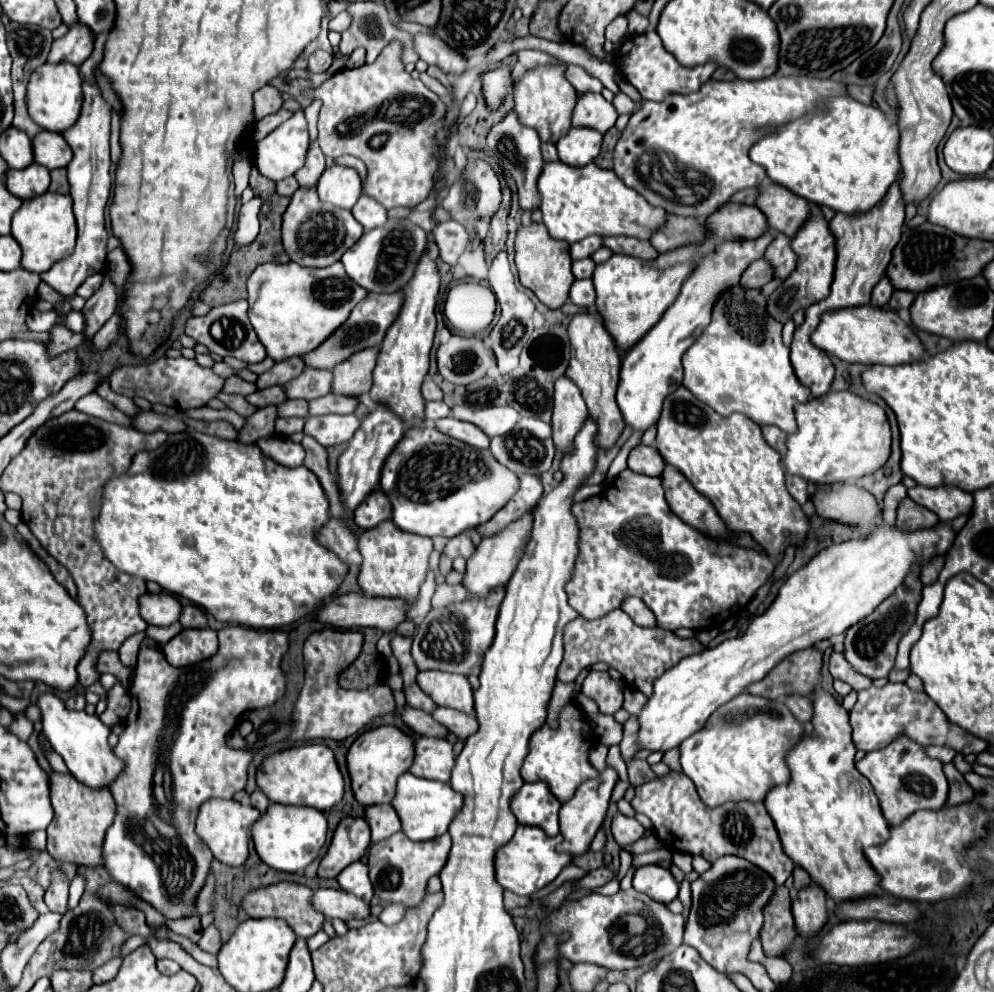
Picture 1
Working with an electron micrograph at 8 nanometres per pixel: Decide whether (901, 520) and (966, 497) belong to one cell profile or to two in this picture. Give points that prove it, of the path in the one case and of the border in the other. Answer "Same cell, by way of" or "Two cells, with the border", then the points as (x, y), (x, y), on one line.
Two cells, with the border (907, 495), (918, 504), (924, 506), (924, 508), (934, 512), (939, 518), (939, 523)

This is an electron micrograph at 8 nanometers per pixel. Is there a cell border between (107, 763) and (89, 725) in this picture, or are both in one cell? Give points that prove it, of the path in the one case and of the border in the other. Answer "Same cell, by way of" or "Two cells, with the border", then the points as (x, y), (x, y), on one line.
Same cell, by way of (99, 754)

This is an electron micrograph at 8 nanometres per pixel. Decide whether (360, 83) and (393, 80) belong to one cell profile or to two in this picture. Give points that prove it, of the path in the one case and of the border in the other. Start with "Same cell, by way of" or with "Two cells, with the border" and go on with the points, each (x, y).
Same cell, by way of (372, 85), (384, 92)

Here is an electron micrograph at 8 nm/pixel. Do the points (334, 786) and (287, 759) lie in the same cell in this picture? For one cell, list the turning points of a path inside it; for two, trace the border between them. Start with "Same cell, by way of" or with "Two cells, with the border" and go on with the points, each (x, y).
Same cell, by way of (309, 780)

